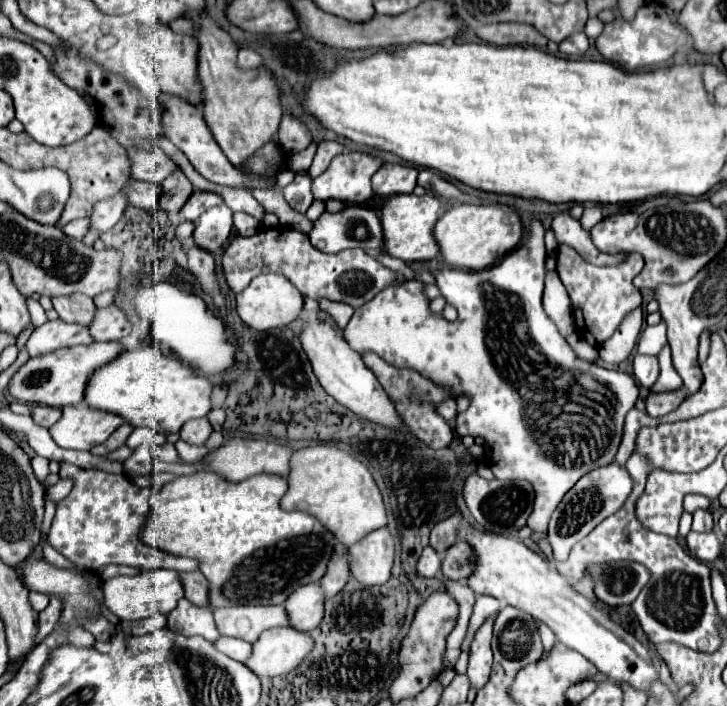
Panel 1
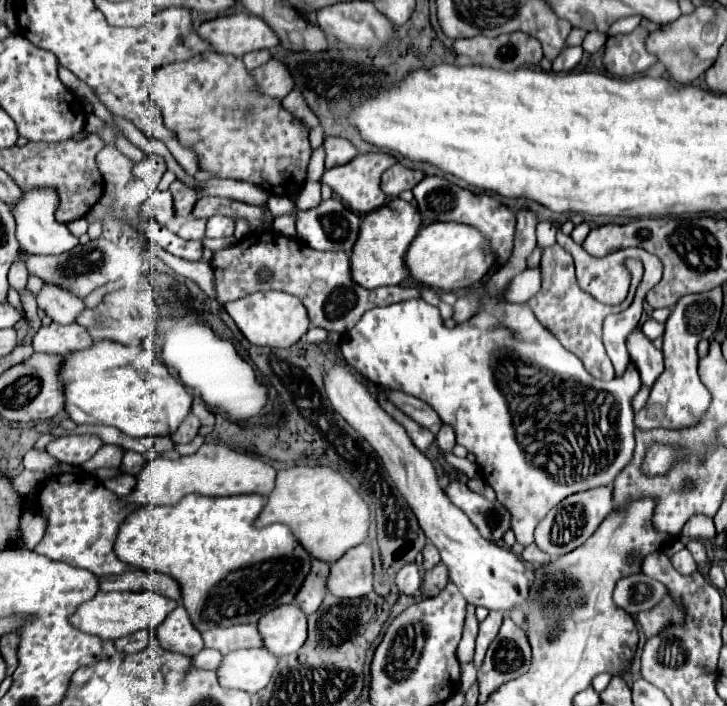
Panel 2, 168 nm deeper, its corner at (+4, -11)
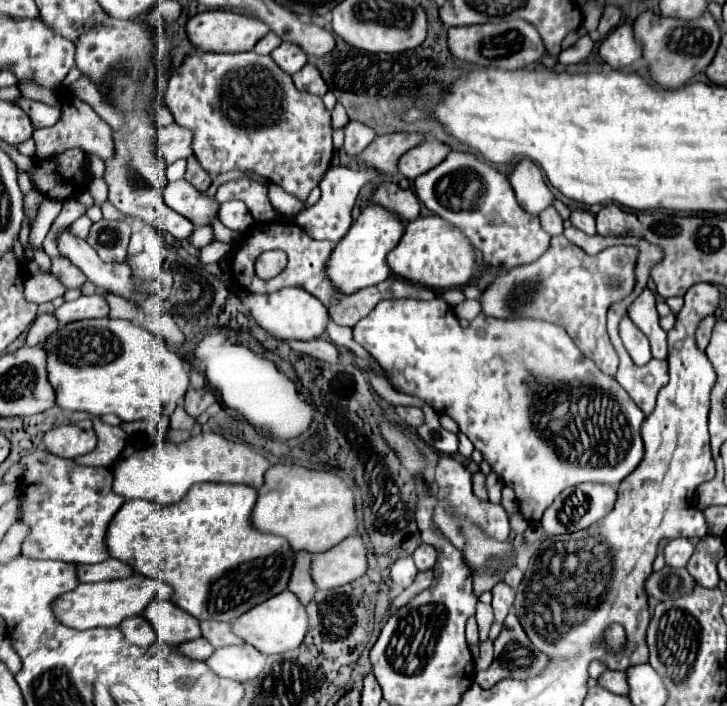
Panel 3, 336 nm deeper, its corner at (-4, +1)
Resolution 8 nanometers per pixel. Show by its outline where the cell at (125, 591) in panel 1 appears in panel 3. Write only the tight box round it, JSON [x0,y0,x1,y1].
[52,576,164,630]

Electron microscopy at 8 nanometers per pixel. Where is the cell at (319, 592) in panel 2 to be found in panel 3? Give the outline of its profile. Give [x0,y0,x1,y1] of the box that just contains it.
[288,552,316,604]

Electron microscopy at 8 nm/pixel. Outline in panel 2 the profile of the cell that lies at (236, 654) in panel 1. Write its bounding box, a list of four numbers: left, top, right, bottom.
[194,648,224,670]

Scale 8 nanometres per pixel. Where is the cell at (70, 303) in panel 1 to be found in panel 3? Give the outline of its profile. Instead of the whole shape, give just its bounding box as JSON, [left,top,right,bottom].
[52,256,86,288]

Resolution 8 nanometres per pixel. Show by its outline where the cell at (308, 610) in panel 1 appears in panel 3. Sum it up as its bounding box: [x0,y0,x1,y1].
[232,590,308,654]

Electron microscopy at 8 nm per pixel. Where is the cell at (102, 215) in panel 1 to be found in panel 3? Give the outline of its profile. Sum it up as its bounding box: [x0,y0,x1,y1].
[158,124,192,164]

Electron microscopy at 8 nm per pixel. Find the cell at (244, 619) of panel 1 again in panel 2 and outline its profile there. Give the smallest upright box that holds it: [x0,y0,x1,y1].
[202,624,264,654]

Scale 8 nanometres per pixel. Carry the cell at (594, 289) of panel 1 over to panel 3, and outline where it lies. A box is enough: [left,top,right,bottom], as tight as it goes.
[480,236,636,376]

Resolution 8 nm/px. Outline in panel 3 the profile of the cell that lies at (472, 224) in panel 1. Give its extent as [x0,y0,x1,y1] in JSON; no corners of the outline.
[386,216,476,290]

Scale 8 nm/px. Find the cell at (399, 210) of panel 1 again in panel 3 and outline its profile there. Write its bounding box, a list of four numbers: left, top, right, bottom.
[324,204,402,294]

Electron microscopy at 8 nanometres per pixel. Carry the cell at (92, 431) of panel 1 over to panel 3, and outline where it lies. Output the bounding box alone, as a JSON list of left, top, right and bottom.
[44,424,96,458]

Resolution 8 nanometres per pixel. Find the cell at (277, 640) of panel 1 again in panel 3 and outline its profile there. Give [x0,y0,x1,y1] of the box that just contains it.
[206,644,266,682]

